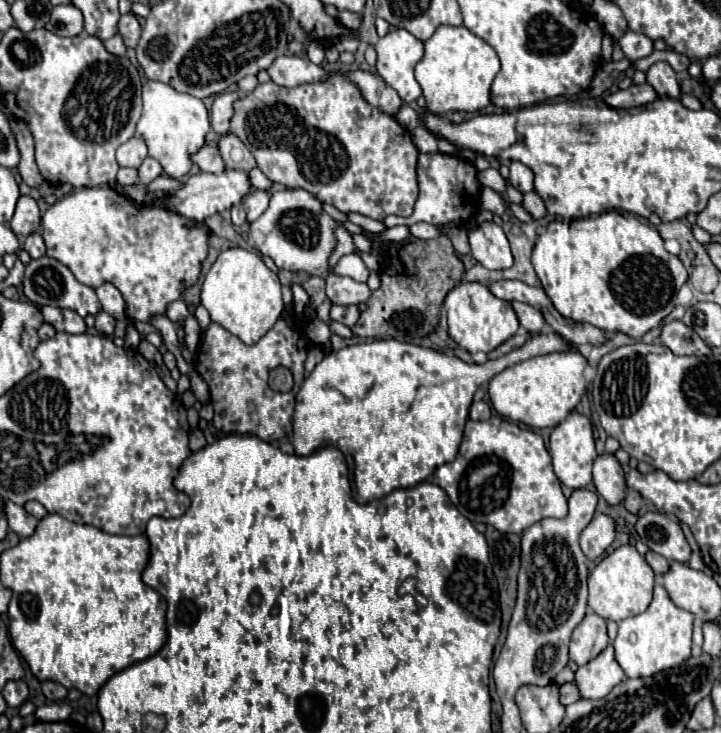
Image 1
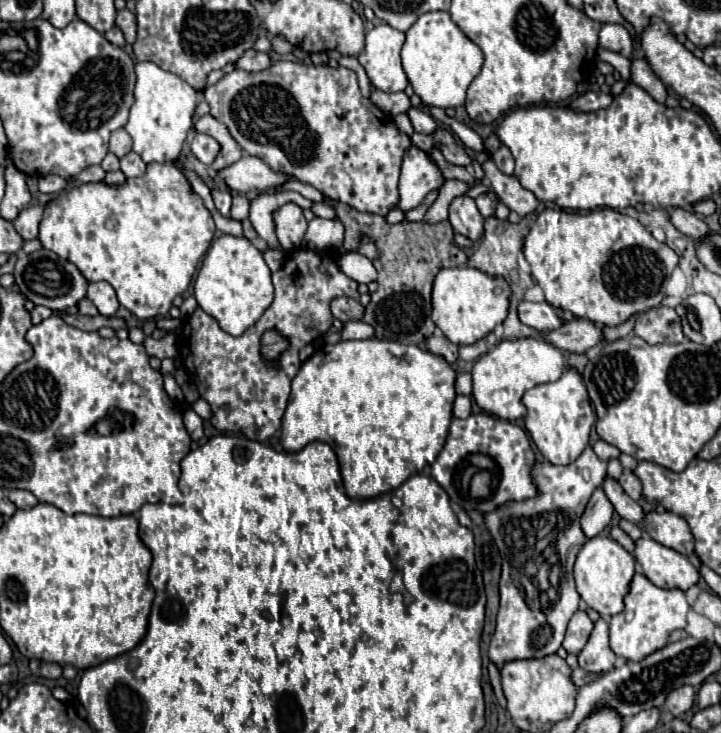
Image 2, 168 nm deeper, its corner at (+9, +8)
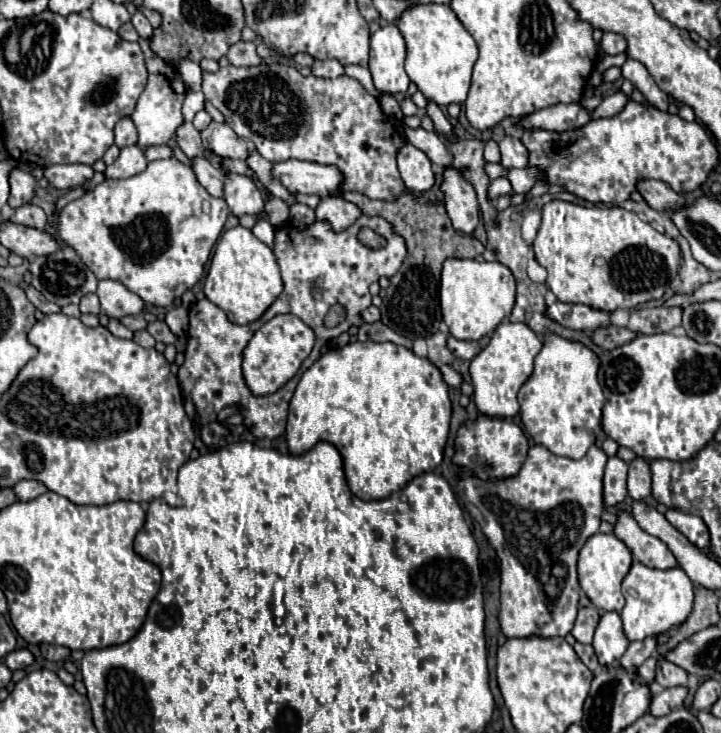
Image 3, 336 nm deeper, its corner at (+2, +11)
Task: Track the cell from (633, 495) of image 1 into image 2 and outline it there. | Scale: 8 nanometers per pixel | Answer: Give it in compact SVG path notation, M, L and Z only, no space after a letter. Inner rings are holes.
M624 469L624 473L622 473L622 477L618 479L618 483L622 483L622 489L624 489L634 501L638 501L638 499L642 497L642 483L640 483L640 479L638 479L630 469Z

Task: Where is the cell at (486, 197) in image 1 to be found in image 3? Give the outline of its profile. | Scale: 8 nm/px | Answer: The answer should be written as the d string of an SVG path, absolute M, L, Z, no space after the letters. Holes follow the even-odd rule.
M401 128L403 136L409 140L409 144L417 146L419 150L423 150L429 160L433 164L437 164L439 168L449 168L453 166L453 156L451 152L447 150L445 142L435 134L435 132L427 132L423 128L417 128L417 130L411 130L411 128Z

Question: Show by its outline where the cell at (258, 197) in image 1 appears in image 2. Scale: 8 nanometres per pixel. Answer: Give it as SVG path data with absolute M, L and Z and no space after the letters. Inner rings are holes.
M246 195L234 197L232 209L230 209L230 217L232 217L234 221L244 221L244 219L248 219L248 207L250 207L250 201L246 199Z

